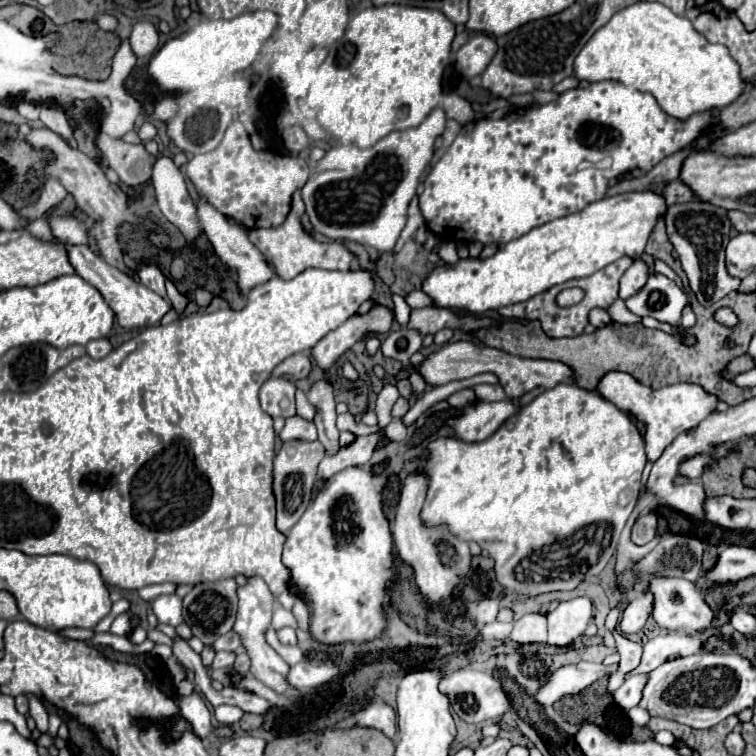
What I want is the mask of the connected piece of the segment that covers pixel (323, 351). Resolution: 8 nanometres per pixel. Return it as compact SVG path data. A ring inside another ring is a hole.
M376 304L366 314L354 314L342 326L328 332L314 348L312 356L320 368L330 368L346 350L350 350L358 340L368 336L380 336L390 332L394 322L394 310L382 304Z

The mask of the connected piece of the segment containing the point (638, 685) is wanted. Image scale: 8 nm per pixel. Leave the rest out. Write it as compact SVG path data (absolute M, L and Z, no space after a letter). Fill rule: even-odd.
M634 674L634 676L630 676L630 678L614 692L616 704L618 704L620 708L624 708L624 710L630 710L630 708L638 706L640 700L642 700L642 690L644 690L646 682L648 682L648 674Z

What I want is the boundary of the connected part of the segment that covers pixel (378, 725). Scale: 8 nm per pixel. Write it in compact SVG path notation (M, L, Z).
M368 698L368 704L354 712L354 726L362 726L362 728L376 728L380 732L384 732L388 738L396 736L396 714L394 710L378 700L378 698Z

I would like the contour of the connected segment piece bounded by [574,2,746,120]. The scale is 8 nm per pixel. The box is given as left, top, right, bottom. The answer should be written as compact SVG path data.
M636 2L616 12L610 22L600 28L582 48L576 58L574 74L578 80L588 82L616 80L622 84L634 84L640 92L652 92L660 108L678 120L686 120L692 114L702 114L706 110L730 106L746 90L746 80L740 78L740 66L736 60L732 60L728 48L724 44L710 44L704 34L694 30L688 18L672 14L672 10L660 2Z

